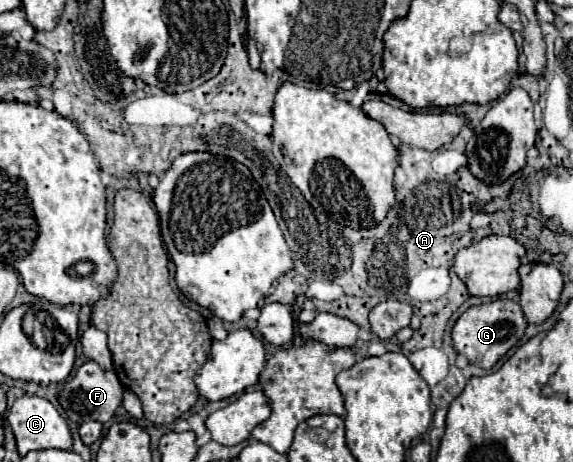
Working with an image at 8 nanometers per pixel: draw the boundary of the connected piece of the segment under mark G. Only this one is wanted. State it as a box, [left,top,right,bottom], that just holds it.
[451,299,527,371]

